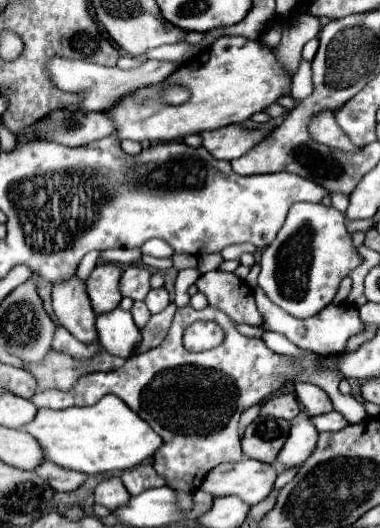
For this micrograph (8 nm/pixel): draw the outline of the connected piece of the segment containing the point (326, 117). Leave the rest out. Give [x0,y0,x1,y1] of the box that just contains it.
[309,111,361,151]

